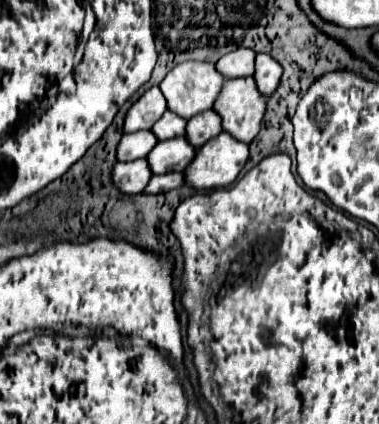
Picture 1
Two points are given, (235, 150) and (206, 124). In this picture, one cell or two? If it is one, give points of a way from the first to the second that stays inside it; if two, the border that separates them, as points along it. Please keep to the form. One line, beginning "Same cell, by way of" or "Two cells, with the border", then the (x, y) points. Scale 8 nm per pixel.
Two cells, with the border (197, 149), (206, 144), (210, 138), (214, 139), (214, 136), (218, 136), (223, 131)

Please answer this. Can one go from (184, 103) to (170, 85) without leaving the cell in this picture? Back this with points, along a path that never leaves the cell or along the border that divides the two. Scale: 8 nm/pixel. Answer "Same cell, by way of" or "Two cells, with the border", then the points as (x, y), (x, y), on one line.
Same cell, by way of (182, 91)

